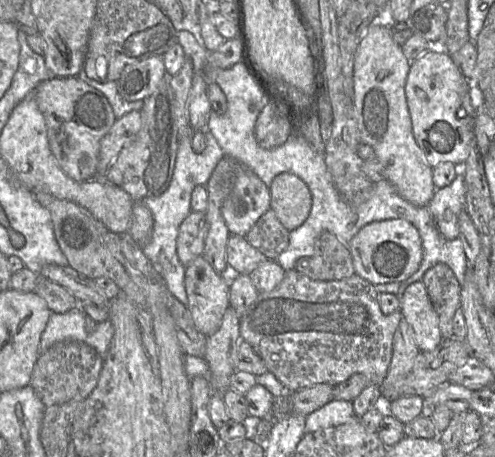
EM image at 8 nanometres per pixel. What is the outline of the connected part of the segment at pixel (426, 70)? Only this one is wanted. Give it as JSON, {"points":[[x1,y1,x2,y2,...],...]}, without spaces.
{"points":[[428,50,411,61,405,96,414,138,426,163,432,168,445,162,461,166,468,157,474,137,475,114,479,108,472,105,472,115,466,114,464,118,457,116,462,108,463,96,467,93,471,93,470,81,446,51]]}

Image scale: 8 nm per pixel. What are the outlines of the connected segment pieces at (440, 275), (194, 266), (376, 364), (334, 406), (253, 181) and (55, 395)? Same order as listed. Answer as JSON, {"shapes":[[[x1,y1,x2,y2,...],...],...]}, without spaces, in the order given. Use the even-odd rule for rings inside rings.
{"shapes":[[[439,262,429,268,421,280,439,316,439,328,443,339,453,337,453,318,461,307,461,288,453,270]],[[200,256,186,266,185,289,195,327,205,336,212,335,230,306,229,283]],[[296,269,288,270,285,271,283,280,275,289,270,292,258,293,256,300,239,319,240,336,252,346,265,363,268,371,284,385,287,392,293,392,317,384,337,385,355,374,363,374,371,380,373,385,381,385,387,376,392,360,393,336,402,318,402,313,398,310,388,315,383,314,379,306,378,295,379,293,374,285,356,274,340,280,314,281]],[[332,400,306,416,305,434,345,424,354,416,352,401]],[[229,159,234,185,222,205,222,216,232,235,246,237,257,220,270,209,270,192,247,166]],[[82,341,53,344,39,355,30,379,31,385,46,407,69,401,83,401,96,387,103,365,99,353]]]}

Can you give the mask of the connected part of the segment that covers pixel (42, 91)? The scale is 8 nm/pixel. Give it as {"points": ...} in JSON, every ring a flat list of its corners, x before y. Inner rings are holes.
{"points":[[76,76,42,81,35,88,35,98,46,123,51,152,62,170,76,182,94,179,100,141,117,120,107,98]]}

